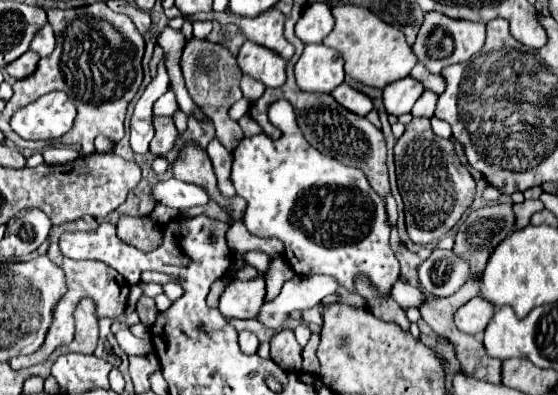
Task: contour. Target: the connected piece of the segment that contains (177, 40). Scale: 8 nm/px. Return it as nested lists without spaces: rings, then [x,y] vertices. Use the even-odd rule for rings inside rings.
[[[166,26],[158,38],[158,44],[164,50],[166,56],[166,72],[170,76],[168,88],[174,92],[176,102],[180,106],[180,110],[184,110],[186,114],[194,114],[198,118],[206,118],[200,108],[196,108],[196,104],[192,102],[186,86],[184,86],[184,78],[182,78],[182,68],[180,68],[180,56],[186,48],[186,36],[182,34],[182,30],[174,30],[170,26]]]

